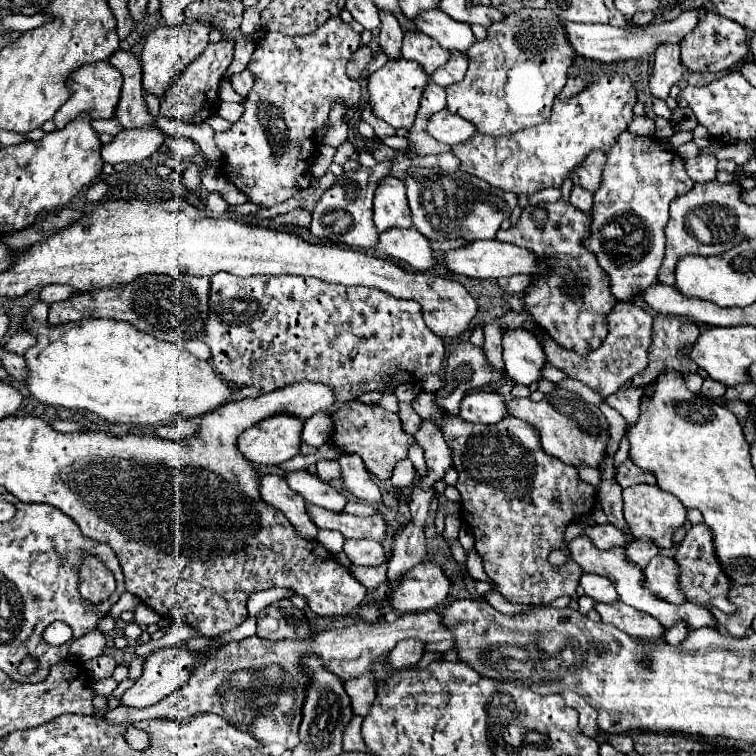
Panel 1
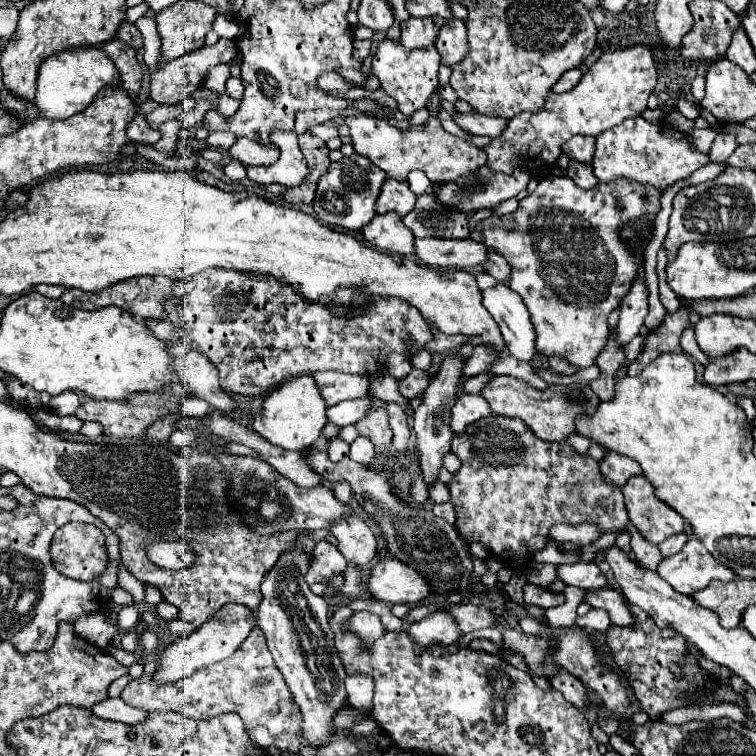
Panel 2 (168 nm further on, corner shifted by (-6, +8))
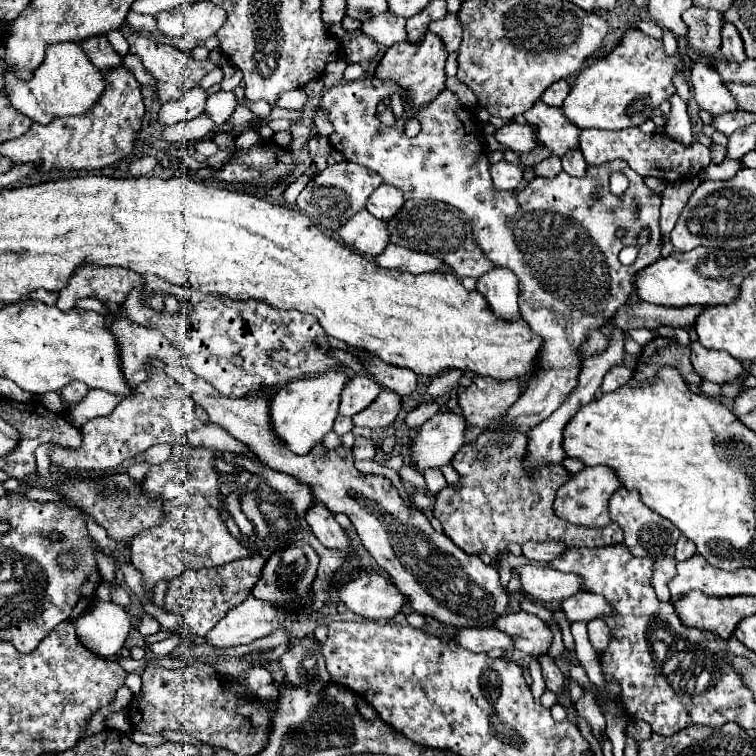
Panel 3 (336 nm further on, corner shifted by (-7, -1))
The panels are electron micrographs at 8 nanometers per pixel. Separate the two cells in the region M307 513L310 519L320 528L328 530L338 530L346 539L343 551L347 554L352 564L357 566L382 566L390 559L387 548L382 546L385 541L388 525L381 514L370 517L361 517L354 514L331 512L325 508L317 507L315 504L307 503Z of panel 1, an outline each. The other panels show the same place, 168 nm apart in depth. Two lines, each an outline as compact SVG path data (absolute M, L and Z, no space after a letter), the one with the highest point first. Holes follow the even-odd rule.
M307 503L307 513L320 529L338 530L345 539L367 539L382 543L387 536L388 525L379 513L365 518L354 514L331 512L311 503Z
M346 539L343 551L352 564L357 566L382 566L390 559L387 548L376 540Z

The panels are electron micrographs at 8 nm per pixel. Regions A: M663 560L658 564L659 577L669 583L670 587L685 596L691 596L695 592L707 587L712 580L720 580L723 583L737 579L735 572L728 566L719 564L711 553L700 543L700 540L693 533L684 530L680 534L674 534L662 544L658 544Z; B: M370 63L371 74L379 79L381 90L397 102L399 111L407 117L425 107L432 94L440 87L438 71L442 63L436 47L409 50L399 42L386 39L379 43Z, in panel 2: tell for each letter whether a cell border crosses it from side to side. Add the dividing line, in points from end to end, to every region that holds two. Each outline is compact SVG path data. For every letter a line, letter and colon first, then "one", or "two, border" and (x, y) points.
A: two, border (689, 532), (687, 540), (678, 551), (673, 555), (663, 557)
B: one

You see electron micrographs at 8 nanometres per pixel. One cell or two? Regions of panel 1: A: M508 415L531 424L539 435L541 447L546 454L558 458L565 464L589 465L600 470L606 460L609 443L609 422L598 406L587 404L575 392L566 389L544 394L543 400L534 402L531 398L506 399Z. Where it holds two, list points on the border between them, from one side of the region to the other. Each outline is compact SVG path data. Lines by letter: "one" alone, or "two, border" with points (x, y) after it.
A: one

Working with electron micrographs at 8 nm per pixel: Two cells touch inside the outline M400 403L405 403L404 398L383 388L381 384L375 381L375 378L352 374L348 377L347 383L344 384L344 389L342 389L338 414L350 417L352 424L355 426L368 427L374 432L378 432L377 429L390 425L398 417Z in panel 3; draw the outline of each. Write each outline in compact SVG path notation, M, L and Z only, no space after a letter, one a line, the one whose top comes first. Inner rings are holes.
M350 375L340 395L338 414L352 418L371 405L383 386L371 376Z
M383 388L371 405L351 418L352 424L358 427L368 427L378 432L377 429L390 425L398 417L400 403L405 403L402 396Z

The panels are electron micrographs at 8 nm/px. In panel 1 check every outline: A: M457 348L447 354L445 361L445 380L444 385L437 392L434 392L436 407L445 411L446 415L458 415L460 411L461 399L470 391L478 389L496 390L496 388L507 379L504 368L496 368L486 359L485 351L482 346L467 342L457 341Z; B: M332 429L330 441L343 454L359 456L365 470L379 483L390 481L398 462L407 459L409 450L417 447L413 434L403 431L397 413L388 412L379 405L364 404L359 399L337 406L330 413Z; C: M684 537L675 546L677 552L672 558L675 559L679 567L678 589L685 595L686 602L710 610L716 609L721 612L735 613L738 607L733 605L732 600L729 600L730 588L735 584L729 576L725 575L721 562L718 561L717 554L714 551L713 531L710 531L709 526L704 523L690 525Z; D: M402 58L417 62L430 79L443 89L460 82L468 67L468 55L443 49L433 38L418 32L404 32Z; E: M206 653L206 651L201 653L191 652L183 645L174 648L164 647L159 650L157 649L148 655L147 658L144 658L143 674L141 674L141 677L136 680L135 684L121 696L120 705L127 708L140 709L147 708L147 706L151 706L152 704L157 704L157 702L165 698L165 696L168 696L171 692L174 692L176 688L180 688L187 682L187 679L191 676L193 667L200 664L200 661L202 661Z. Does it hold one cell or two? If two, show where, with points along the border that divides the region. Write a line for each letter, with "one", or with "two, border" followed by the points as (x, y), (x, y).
A: one
B: one
C: one
D: two, border (450, 51), (448, 60), (429, 76)
E: one

